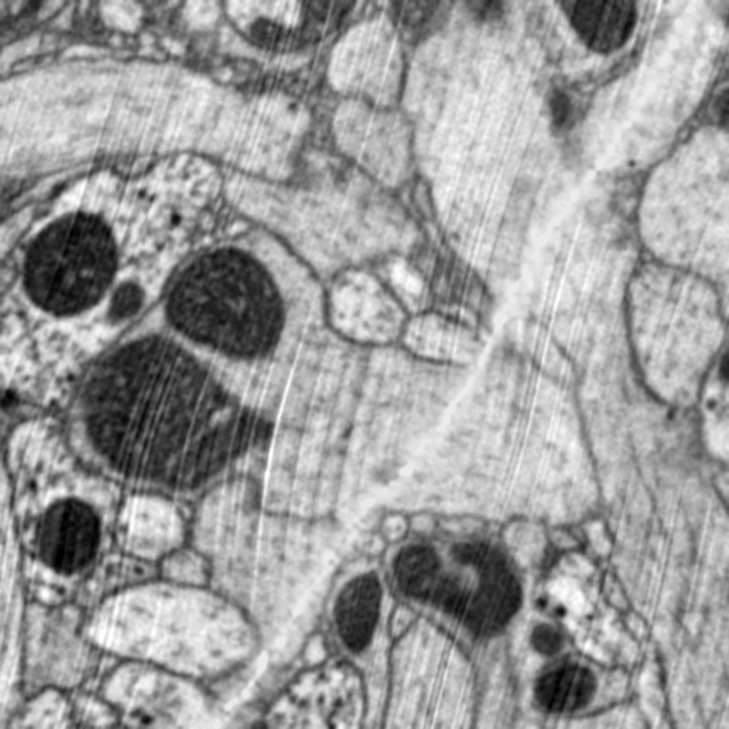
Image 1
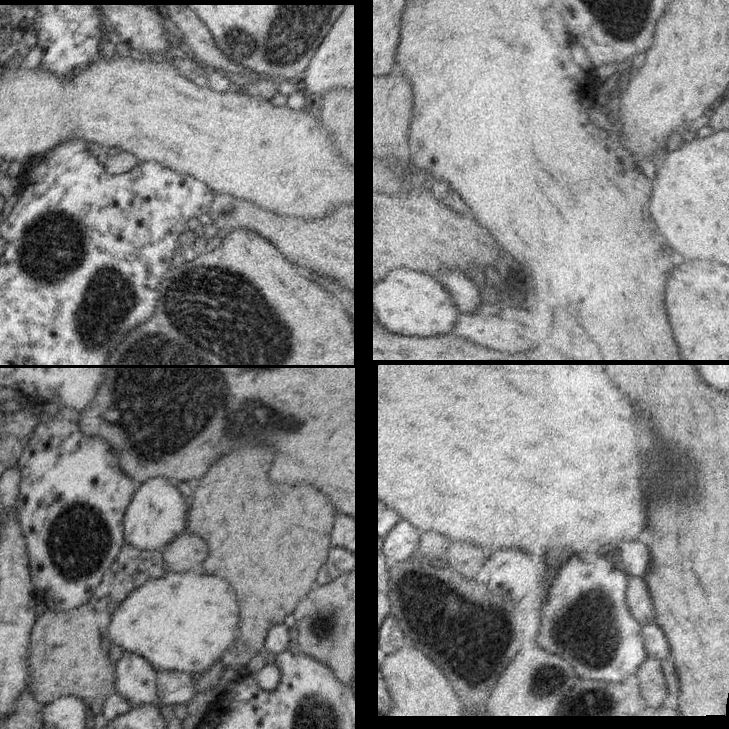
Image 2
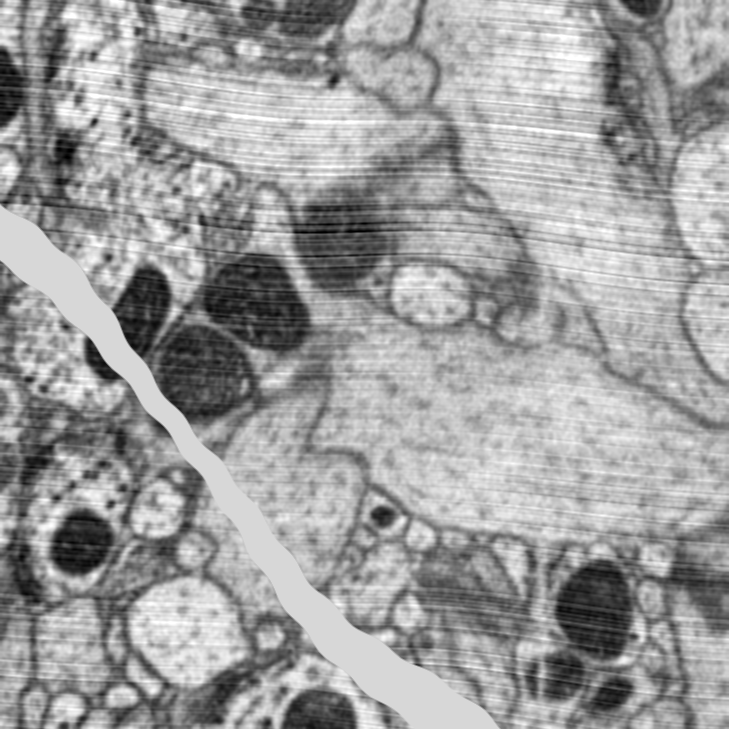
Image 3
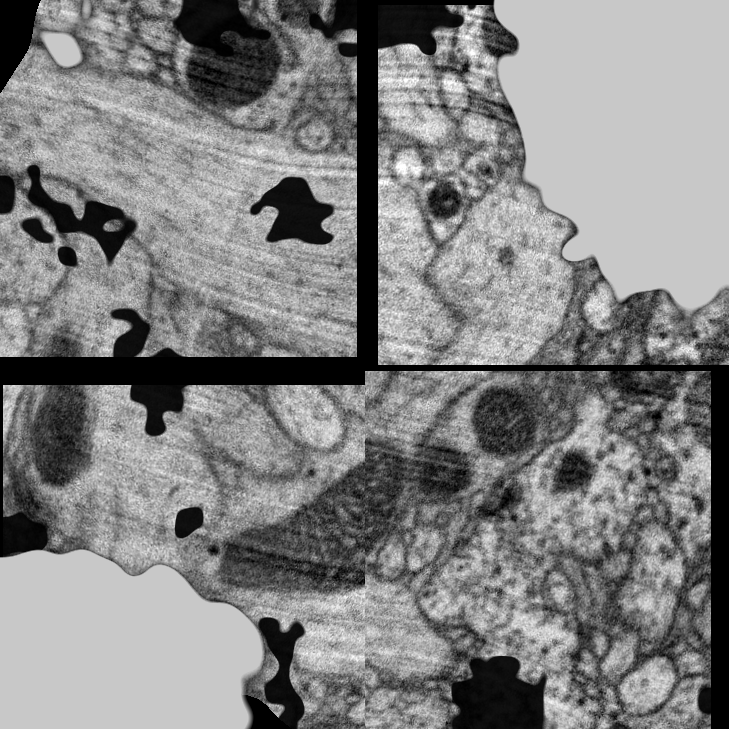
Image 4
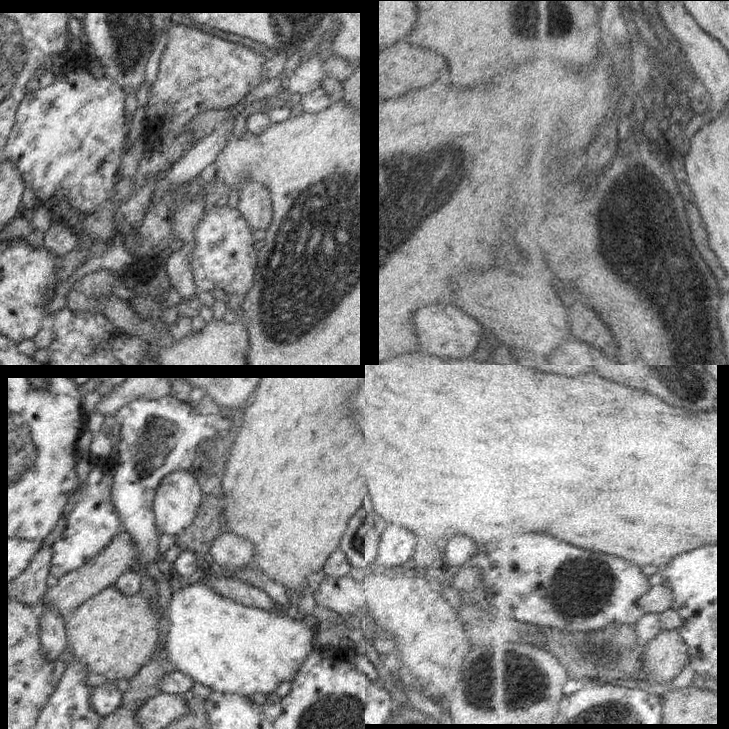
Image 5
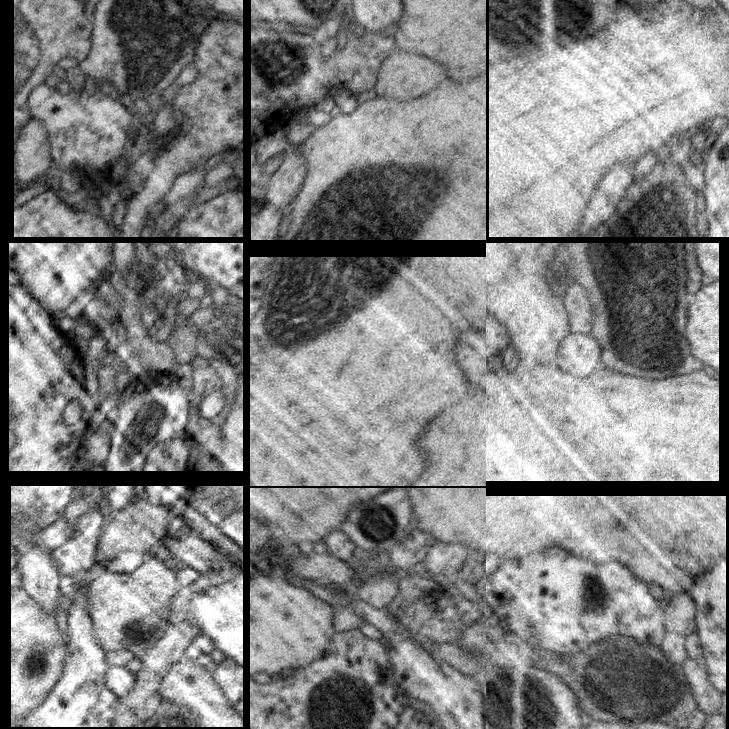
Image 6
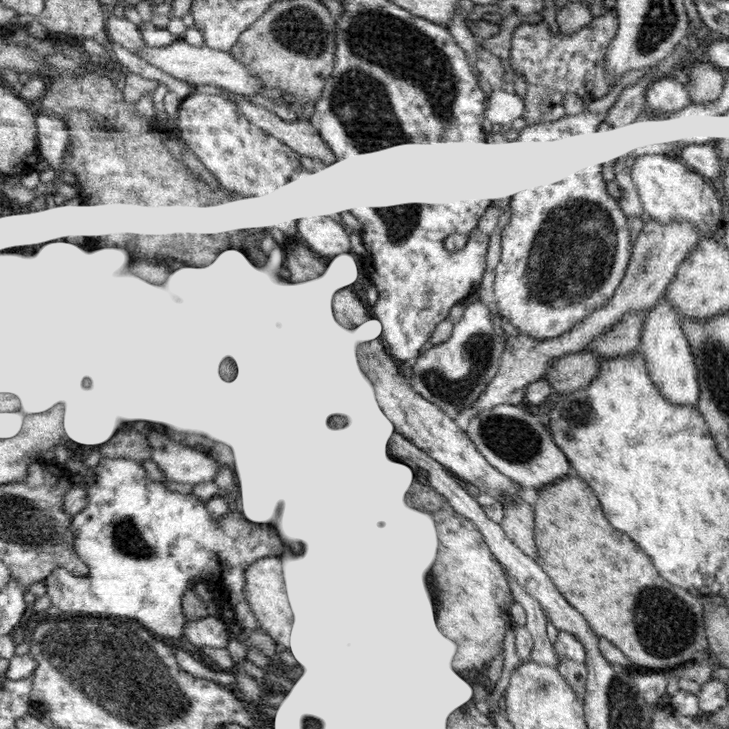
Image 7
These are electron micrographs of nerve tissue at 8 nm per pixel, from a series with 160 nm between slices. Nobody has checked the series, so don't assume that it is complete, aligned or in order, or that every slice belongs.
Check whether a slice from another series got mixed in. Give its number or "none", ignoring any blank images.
7

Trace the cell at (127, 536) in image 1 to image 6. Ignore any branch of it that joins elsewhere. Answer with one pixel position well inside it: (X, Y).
(166, 464)

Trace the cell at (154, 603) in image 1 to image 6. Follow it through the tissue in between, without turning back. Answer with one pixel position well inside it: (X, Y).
(260, 624)

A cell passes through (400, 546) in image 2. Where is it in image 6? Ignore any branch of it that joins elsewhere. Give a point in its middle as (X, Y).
(446, 559)

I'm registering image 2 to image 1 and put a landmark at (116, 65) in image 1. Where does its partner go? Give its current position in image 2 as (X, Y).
(104, 56)

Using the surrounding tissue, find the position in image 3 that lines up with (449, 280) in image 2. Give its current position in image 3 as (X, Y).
(448, 264)

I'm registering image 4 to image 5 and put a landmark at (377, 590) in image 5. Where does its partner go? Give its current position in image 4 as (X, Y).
(429, 121)

